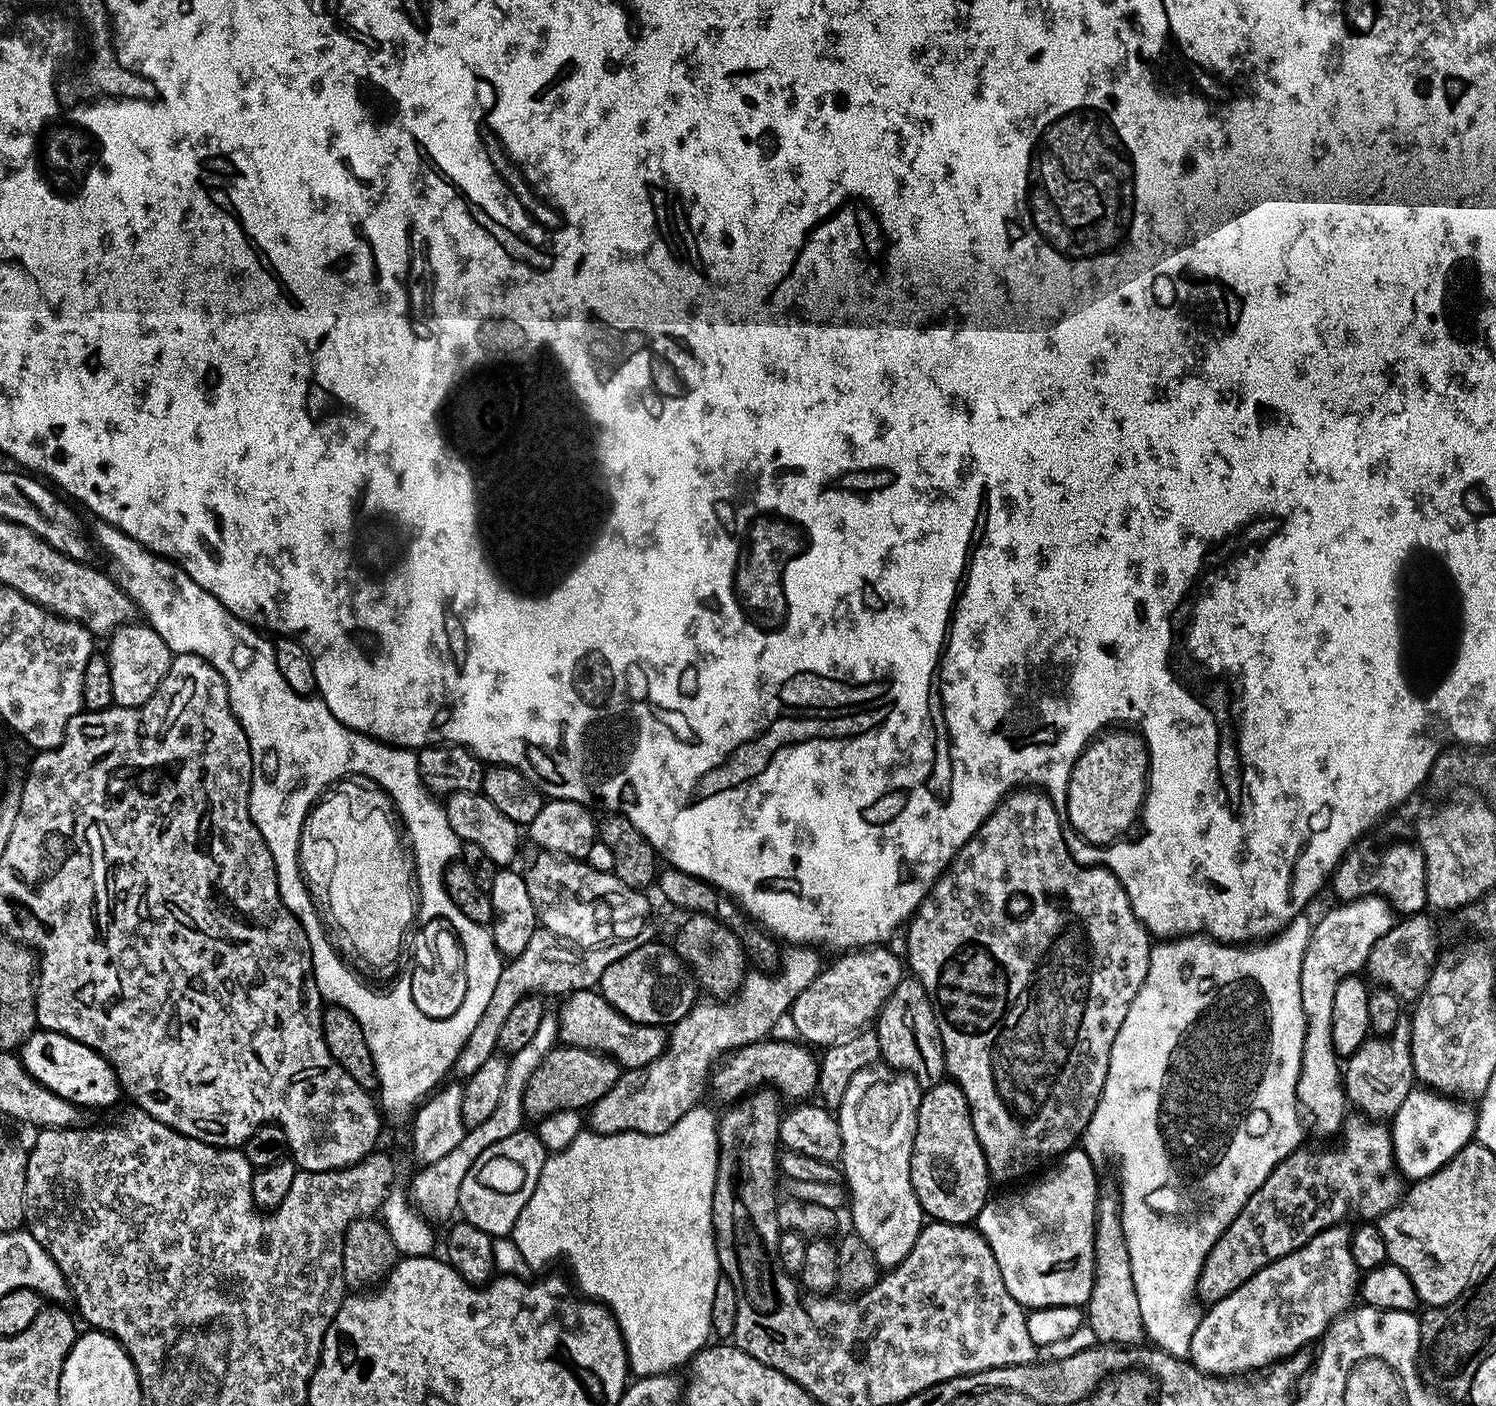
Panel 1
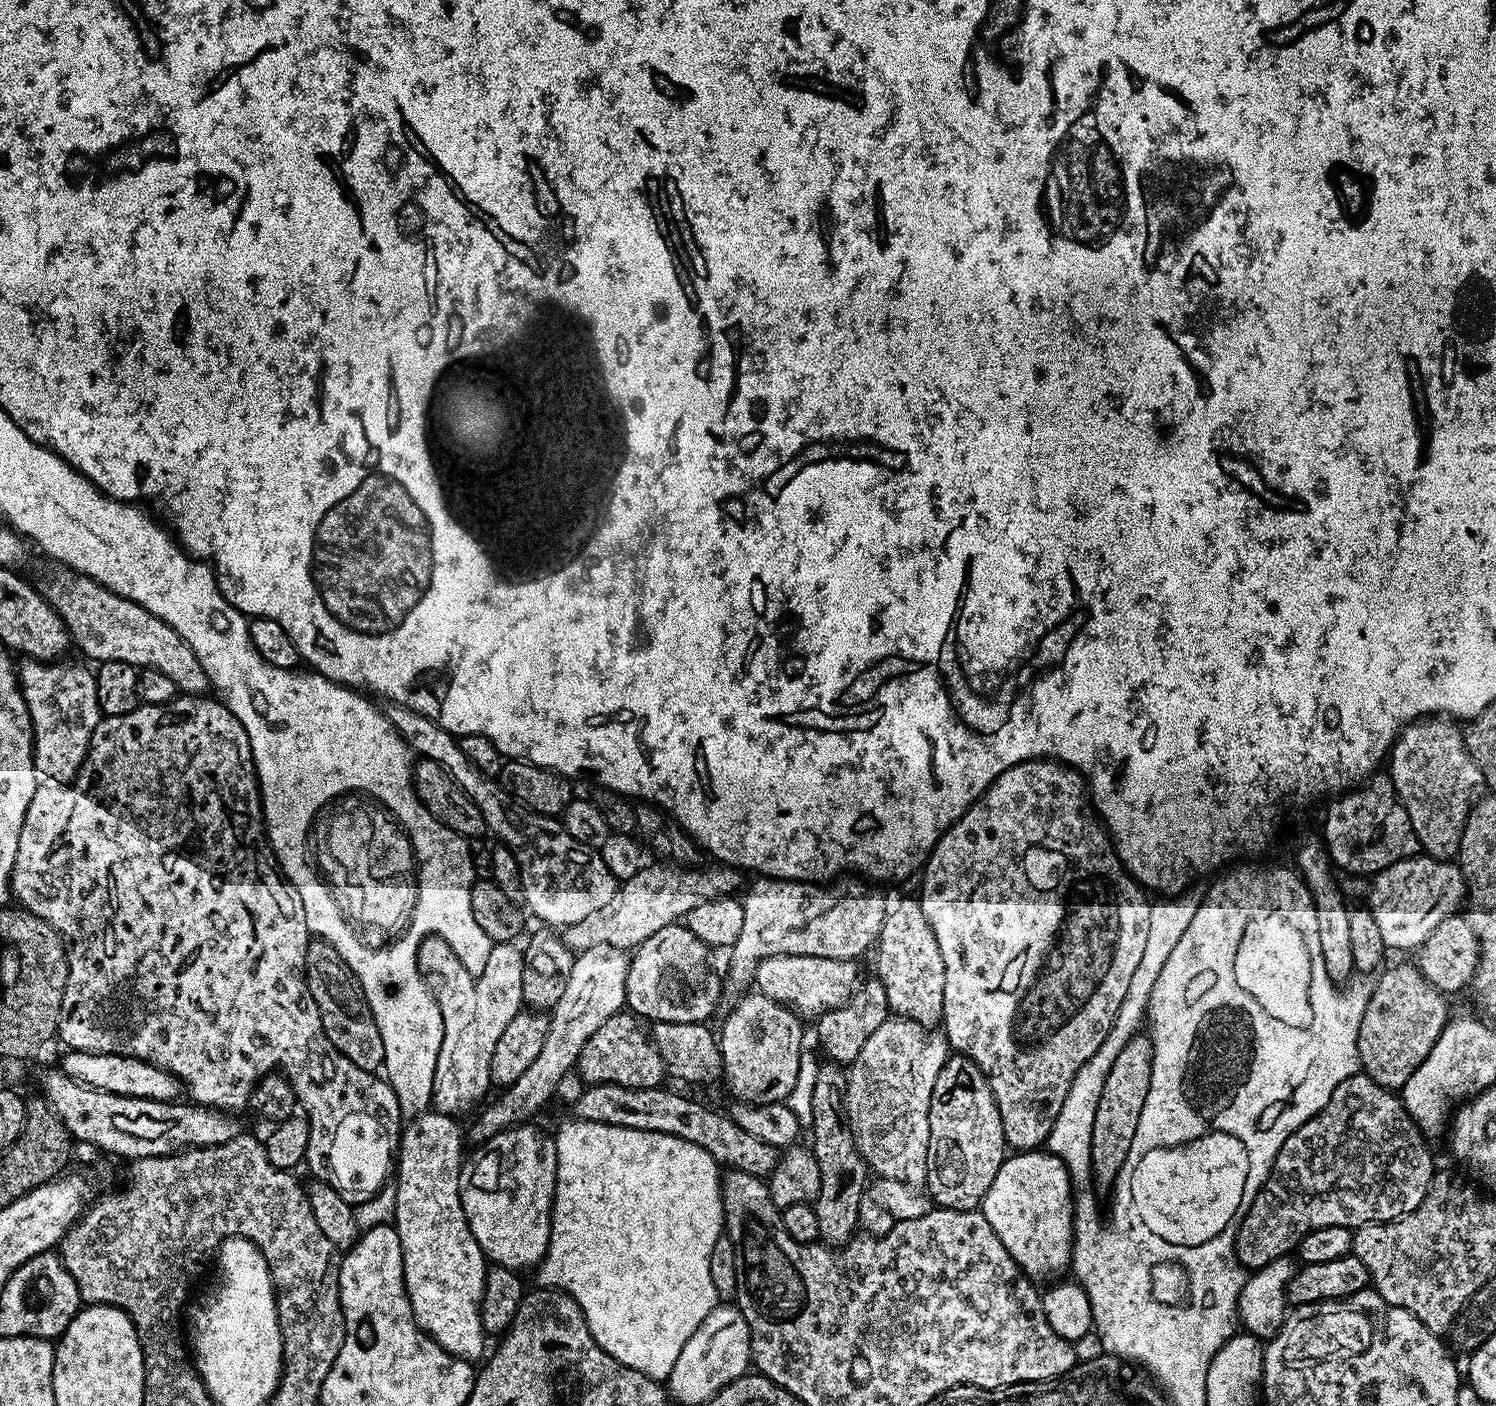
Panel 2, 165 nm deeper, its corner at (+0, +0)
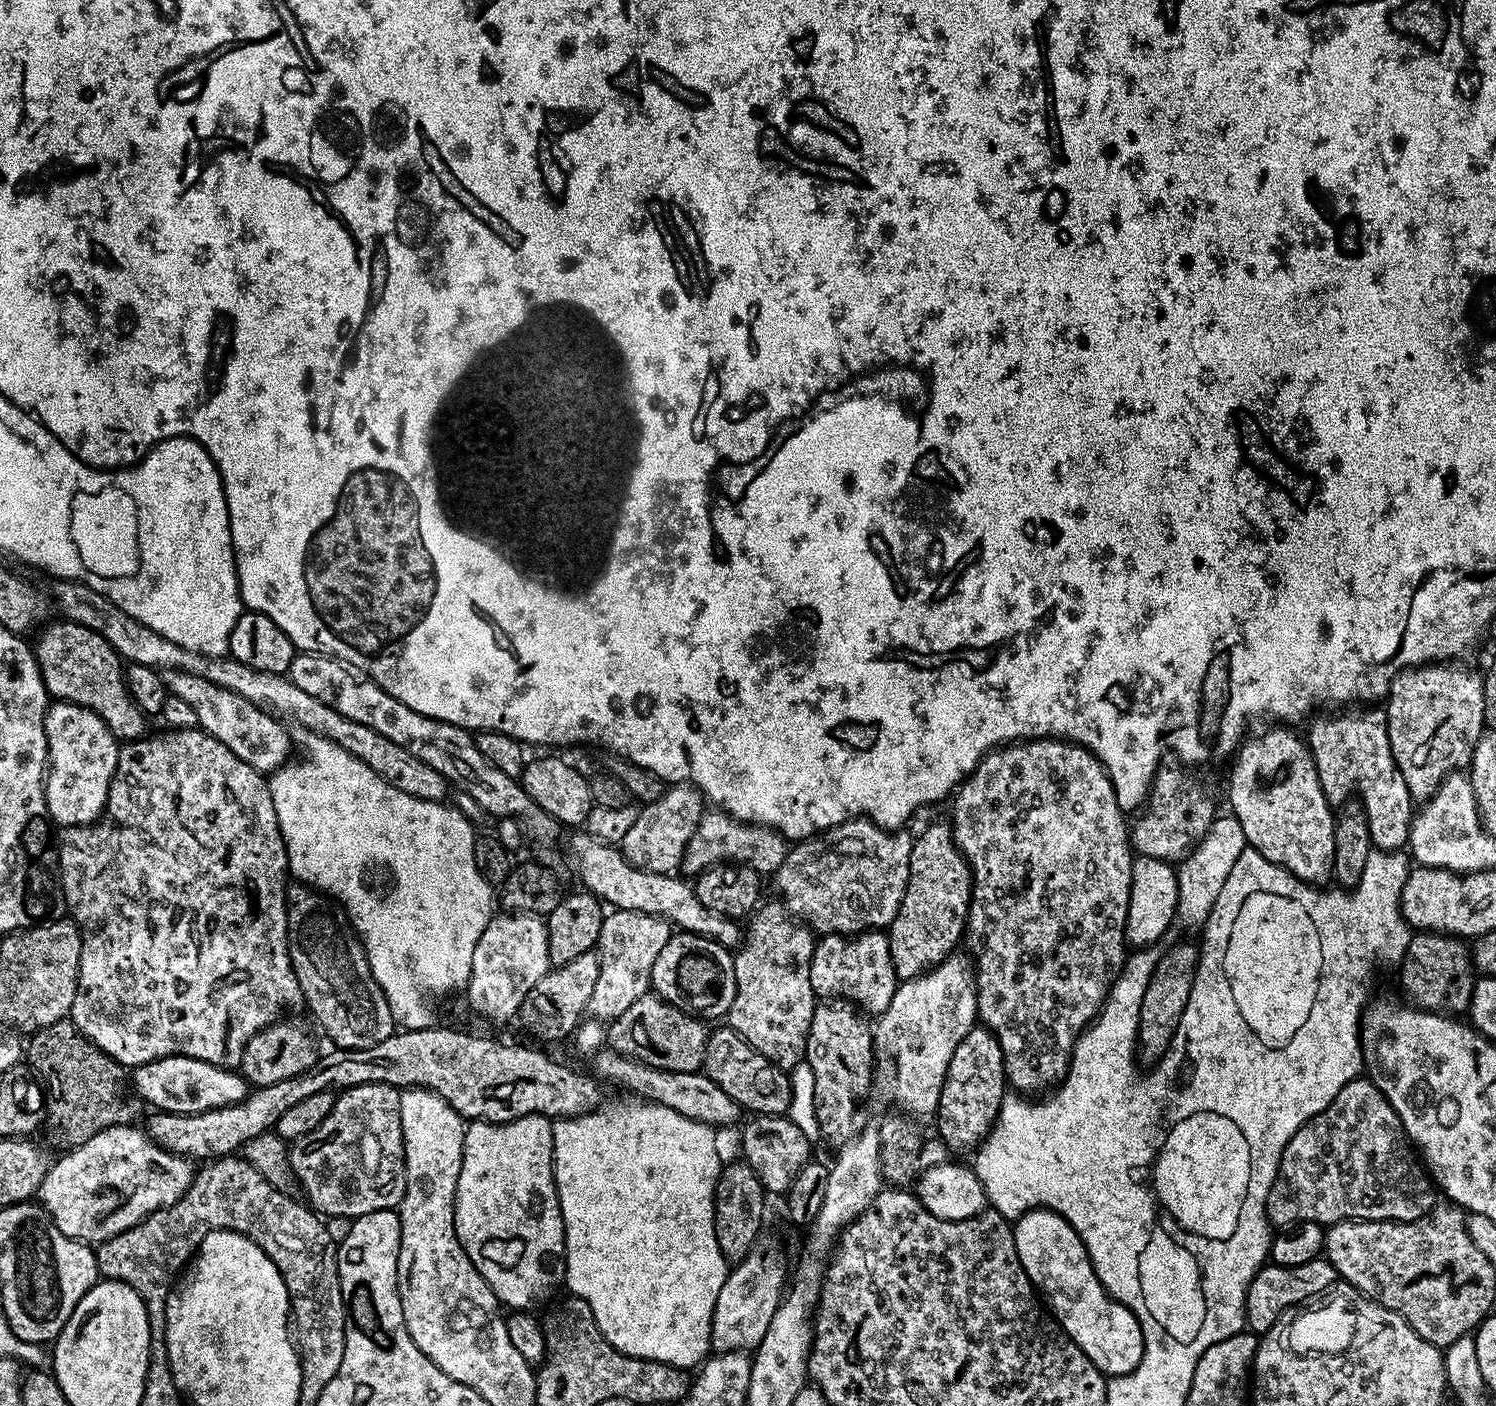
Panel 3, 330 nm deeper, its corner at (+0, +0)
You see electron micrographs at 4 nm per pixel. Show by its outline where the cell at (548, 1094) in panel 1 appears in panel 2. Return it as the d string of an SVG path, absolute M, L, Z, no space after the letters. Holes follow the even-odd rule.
M631 1011L615 1012L582 1046L582 1054L576 1059L575 1072L585 1085L617 1084L627 1088L658 1088L665 1083L664 1059L658 1054L645 1025Z

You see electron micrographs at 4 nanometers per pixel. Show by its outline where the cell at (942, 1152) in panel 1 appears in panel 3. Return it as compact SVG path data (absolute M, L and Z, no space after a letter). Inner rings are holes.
M971 1028L966 1038L958 1042L954 1058L950 1058L950 1066L946 1070L946 1078L940 1091L940 1105L936 1107L934 1123L940 1127L938 1136L945 1147L953 1153L971 1153L978 1149L994 1127L1005 1095L1004 1059L1002 1046L998 1046L998 1038L989 1028Z

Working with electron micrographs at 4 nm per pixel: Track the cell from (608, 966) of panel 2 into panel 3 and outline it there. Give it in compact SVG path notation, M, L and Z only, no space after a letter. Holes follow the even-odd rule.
M609 911L600 931L600 973L598 982L594 982L594 994L588 1003L588 1012L601 1022L611 1022L630 1010L630 1006L634 1006L638 998L649 995L654 961L657 960L662 946L666 946L666 942L673 935L673 925L662 916Z

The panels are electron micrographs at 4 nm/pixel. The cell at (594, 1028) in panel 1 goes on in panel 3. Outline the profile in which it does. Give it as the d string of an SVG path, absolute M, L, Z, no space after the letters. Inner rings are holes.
M721 1026L709 1031L702 1071L741 1109L753 1108L751 1111L756 1114L784 1116L792 1101L789 1073L754 1050L754 1046L746 1043L733 1028Z

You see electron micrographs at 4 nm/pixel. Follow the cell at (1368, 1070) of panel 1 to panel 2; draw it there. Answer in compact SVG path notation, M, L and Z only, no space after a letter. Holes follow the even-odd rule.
M1412 962L1396 964L1393 968L1385 967L1379 973L1378 979L1380 981L1376 985L1371 985L1366 1010L1358 1026L1358 1058L1363 1075L1371 1078L1378 1086L1400 1090L1410 1078L1410 1074L1414 1074L1414 1070L1422 1066L1426 1054L1430 1054L1434 1042L1438 1042L1442 1030L1448 1025L1449 997L1430 982L1426 982L1426 978L1422 978L1422 974Z

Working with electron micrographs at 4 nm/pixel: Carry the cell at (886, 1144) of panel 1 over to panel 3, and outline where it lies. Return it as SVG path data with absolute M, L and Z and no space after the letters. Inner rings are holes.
M960 955L948 956L937 968L897 983L890 1006L886 1006L874 1024L875 1047L892 1056L896 1067L892 1092L900 1103L899 1111L912 1118L935 1117L950 1058L954 1058L958 1042L978 1024L974 968L967 955Z

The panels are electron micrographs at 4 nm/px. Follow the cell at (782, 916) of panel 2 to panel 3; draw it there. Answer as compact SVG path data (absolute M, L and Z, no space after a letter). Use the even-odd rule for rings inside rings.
M853 818L843 820L827 832L799 841L774 874L776 888L784 895L783 907L816 934L851 937L869 930L887 929L898 914L900 903L906 894L913 839L913 833L908 833L908 830L879 828L873 820Z

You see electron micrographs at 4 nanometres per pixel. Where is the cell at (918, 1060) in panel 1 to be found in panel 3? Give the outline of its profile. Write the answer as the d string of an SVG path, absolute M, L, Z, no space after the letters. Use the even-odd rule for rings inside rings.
M947 823L930 825L921 836L917 835L913 839L906 894L902 898L898 914L886 929L897 981L913 980L915 976L927 972L929 968L937 968L946 957L957 951L956 943L959 940L961 943L966 932L970 901L972 901L972 869L968 867L968 861L956 847L951 827Z

